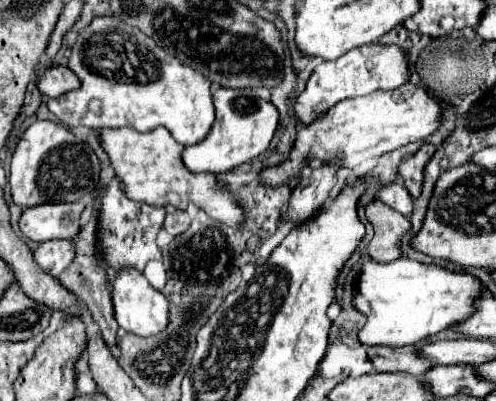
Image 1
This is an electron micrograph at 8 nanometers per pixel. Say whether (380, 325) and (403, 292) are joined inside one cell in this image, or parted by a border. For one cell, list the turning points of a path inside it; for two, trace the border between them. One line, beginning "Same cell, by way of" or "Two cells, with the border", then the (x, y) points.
Same cell, by way of (396, 309)

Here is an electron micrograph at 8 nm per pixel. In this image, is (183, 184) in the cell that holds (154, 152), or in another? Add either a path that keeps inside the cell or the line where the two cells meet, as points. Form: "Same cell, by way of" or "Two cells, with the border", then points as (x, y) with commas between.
Same cell, by way of (164, 154), (183, 181)

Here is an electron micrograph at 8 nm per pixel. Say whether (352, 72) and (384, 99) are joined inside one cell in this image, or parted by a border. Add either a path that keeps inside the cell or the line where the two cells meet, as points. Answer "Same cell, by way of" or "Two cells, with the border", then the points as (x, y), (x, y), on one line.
Two cells, with the border (326, 113), (335, 104), (343, 100), (366, 96), (378, 89), (394, 90), (409, 81)

